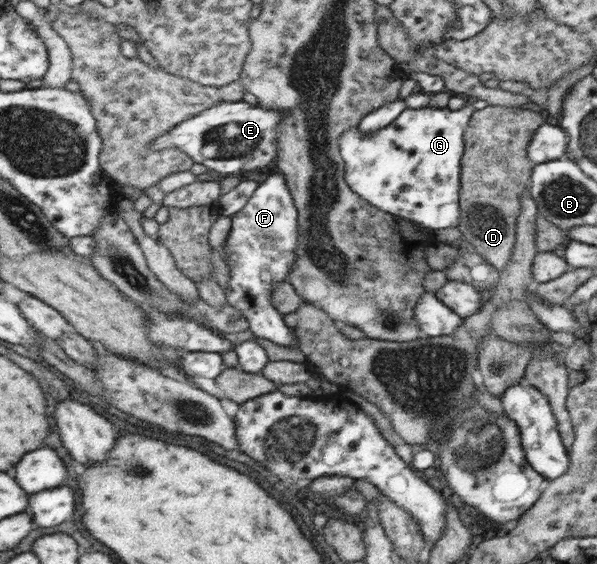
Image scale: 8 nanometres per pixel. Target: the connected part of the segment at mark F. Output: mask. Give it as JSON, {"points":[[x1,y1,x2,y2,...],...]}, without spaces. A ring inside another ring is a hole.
{"points":[[268,171,247,205,233,215,234,227,227,244,226,262,231,267,228,303,238,308,250,321,257,336,283,346,301,348,301,335,295,336,286,324,285,315,275,306,273,291,279,283,288,281,295,263,299,226,294,204,283,172]]}

